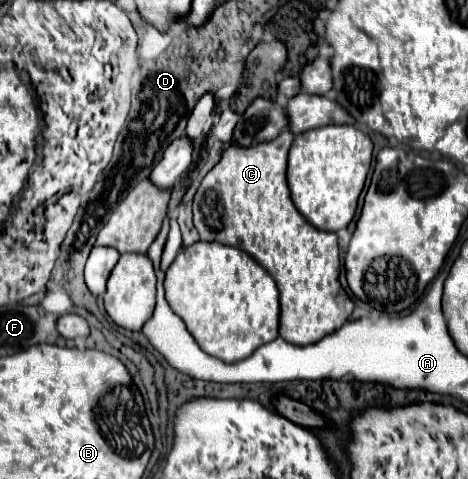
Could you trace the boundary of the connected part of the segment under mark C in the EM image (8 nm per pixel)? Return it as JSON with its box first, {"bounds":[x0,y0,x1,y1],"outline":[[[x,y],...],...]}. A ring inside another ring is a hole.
{"bounds":[194,130,354,346],"outline":[[[284,130],[272,142],[262,142],[250,148],[236,144],[228,146],[222,152],[220,162],[206,174],[194,196],[194,226],[200,234],[200,240],[236,246],[256,258],[274,276],[280,290],[280,336],[292,344],[306,346],[336,332],[352,314],[354,304],[338,282],[338,236],[332,232],[316,230],[308,220],[304,220],[290,198],[286,182],[286,160],[292,140],[292,130]]]}

